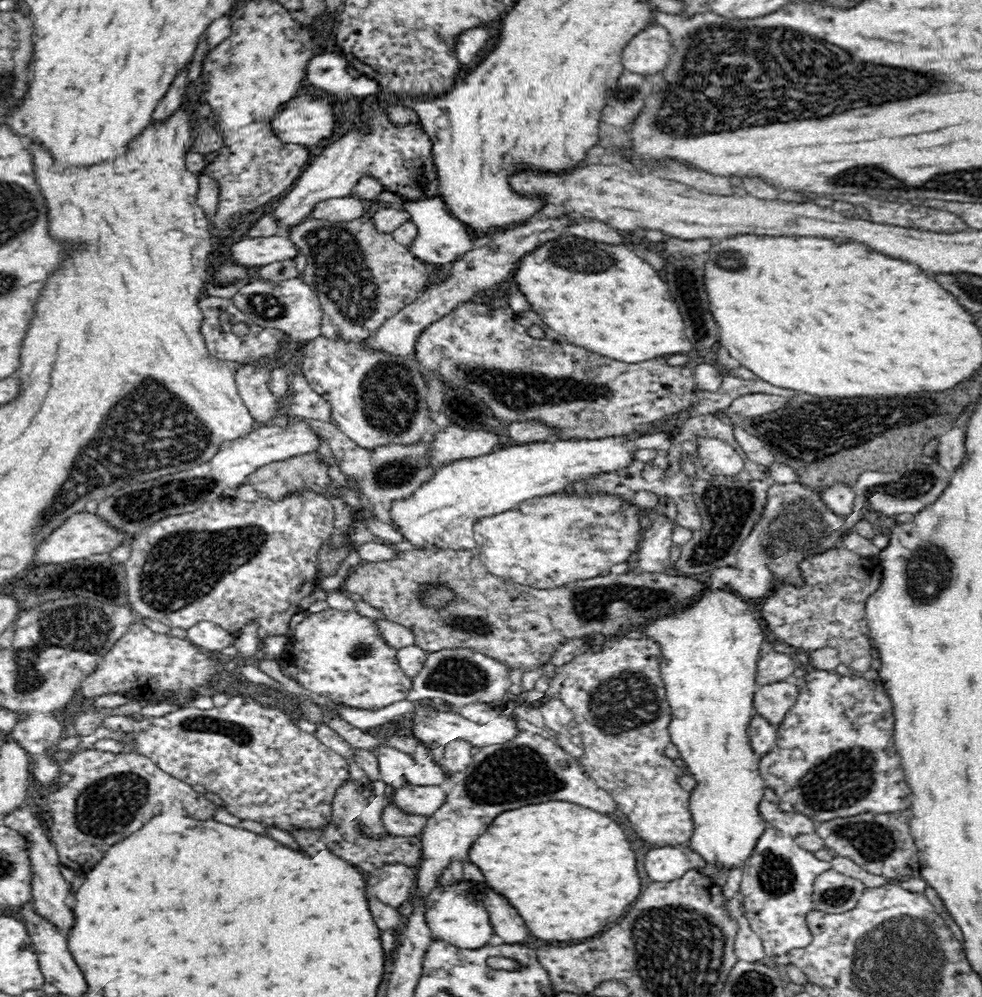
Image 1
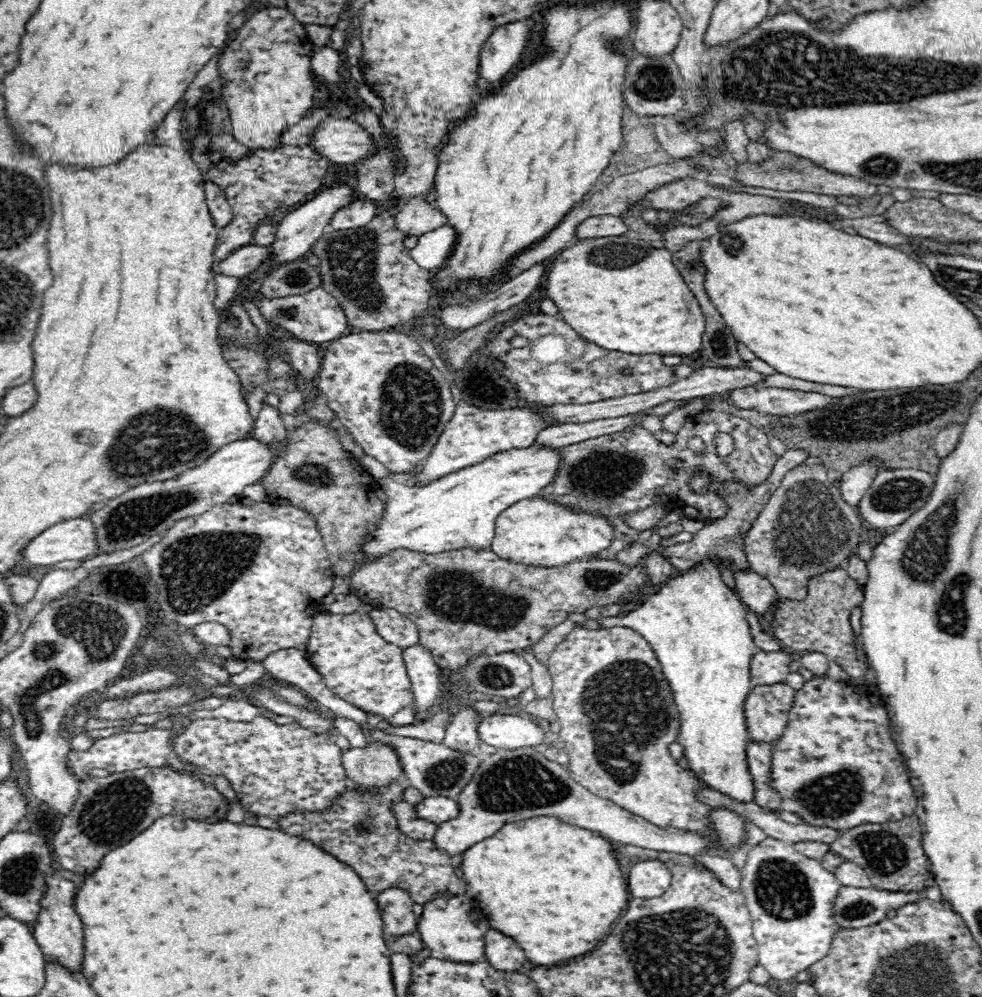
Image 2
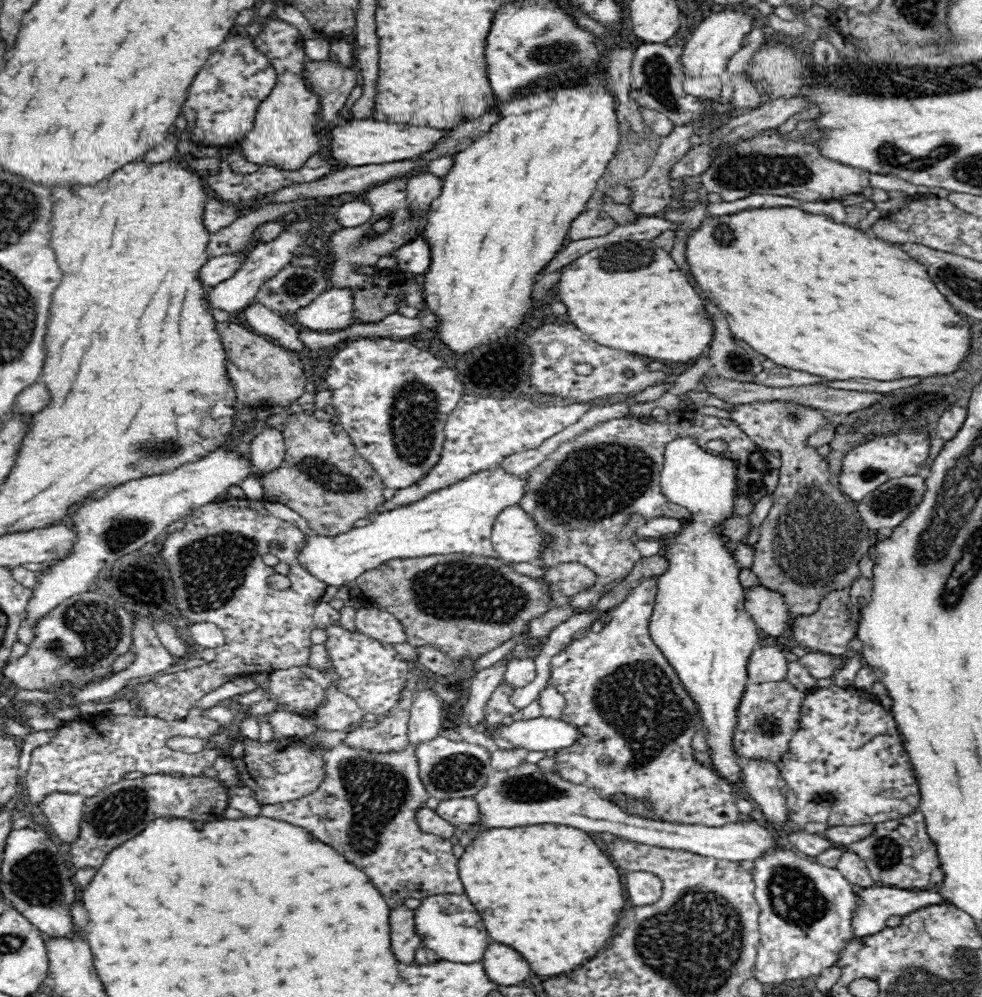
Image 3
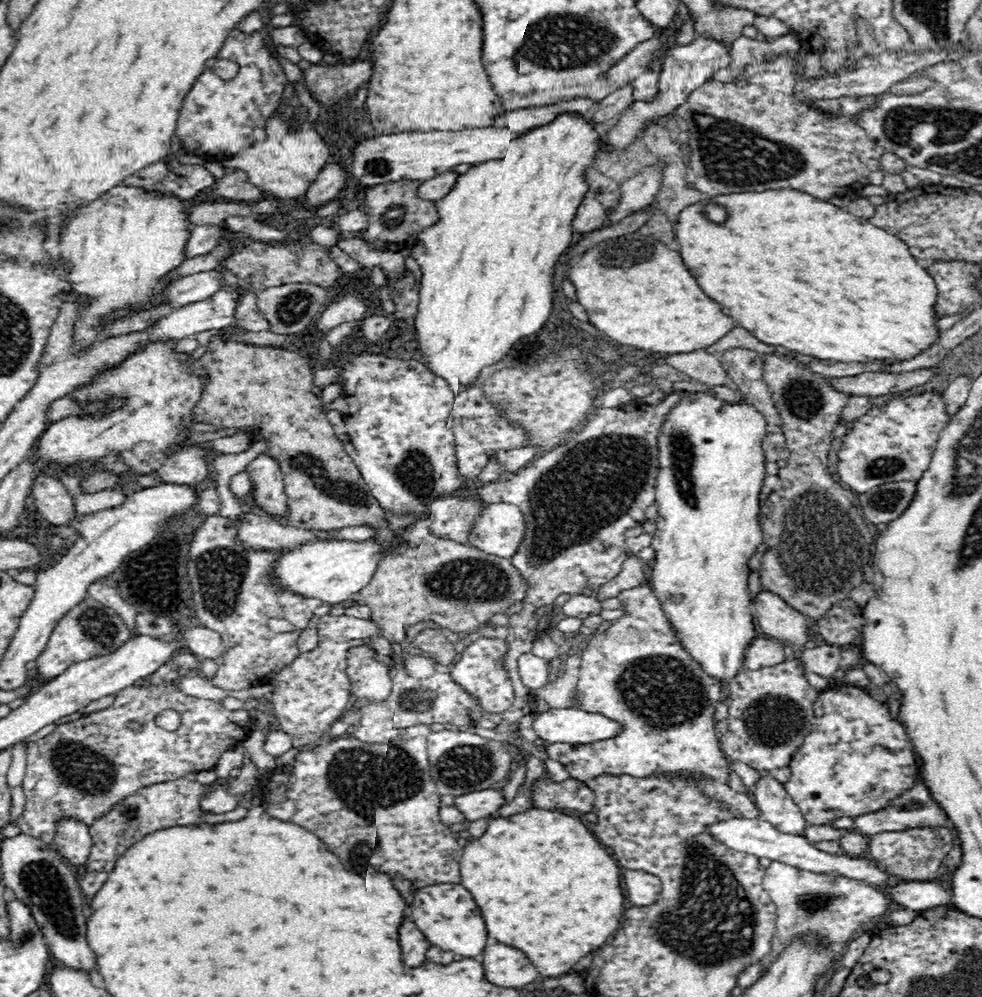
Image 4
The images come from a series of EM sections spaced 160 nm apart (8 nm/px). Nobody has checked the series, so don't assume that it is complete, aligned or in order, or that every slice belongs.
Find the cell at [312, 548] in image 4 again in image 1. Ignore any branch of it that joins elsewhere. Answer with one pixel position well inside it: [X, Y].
[440, 517]

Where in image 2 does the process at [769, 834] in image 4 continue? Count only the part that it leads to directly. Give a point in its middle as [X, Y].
[511, 785]

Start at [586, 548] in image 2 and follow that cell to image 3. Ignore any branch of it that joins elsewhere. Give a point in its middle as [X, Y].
[517, 538]

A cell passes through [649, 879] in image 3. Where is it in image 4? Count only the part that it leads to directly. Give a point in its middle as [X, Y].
[642, 889]

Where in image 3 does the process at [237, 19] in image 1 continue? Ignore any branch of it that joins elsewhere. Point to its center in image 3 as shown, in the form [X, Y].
[283, 134]

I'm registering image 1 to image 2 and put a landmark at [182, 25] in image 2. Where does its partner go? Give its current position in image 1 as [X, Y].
[171, 36]

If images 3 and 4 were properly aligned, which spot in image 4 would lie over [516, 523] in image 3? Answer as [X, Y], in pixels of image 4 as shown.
[517, 515]

